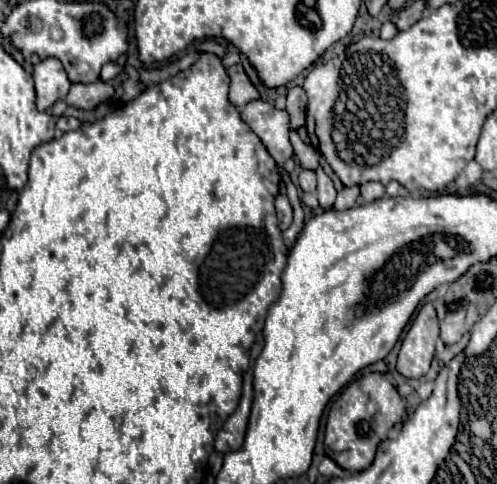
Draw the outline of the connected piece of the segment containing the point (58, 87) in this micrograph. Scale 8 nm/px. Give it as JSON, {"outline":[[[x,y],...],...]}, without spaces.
{"outline":[[[53,57],[35,65],[33,79],[35,79],[39,111],[51,109],[63,97],[63,91],[71,89],[71,83],[67,79],[63,65],[59,63],[59,59],[53,59]]]}

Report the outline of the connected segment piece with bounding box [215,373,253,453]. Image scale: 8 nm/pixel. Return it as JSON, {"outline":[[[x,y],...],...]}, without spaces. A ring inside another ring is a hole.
{"outline":[[[247,373],[243,379],[243,395],[241,395],[241,403],[235,409],[235,413],[225,421],[225,425],[221,427],[221,431],[215,437],[215,449],[219,453],[227,453],[227,451],[235,451],[241,447],[243,443],[243,435],[247,429],[247,417],[249,417],[249,409],[251,409],[251,399],[253,399],[253,385],[251,385],[251,375]]]}

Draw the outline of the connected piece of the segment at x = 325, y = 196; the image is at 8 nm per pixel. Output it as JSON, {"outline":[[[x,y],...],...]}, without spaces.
{"outline":[[[317,167],[315,173],[317,173],[317,199],[319,199],[319,205],[323,209],[331,209],[333,203],[335,203],[335,195],[337,195],[337,191],[333,187],[333,181],[329,179],[329,175],[321,167]]]}

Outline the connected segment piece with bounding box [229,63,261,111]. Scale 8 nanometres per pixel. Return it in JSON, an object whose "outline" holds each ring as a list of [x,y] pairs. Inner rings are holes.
{"outline":[[[237,63],[229,67],[229,77],[231,77],[231,89],[229,89],[229,101],[241,111],[251,99],[261,99],[261,93],[257,87],[249,81],[247,73],[243,71],[243,65]]]}

